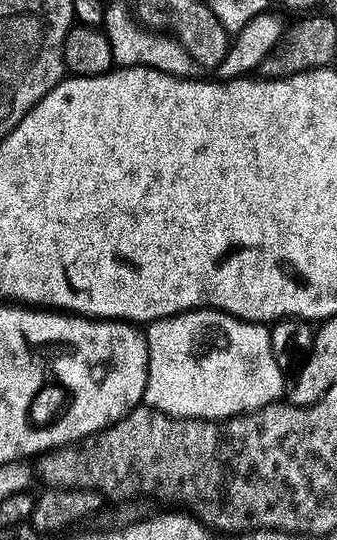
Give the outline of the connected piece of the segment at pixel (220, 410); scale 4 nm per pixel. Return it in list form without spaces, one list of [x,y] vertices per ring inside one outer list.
[[[192,310],[147,327],[150,348],[150,372],[143,405],[175,418],[201,418],[223,422],[239,414],[252,414],[277,405],[286,394],[286,372],[278,366],[271,347],[271,329],[267,325],[243,322],[218,310]]]

